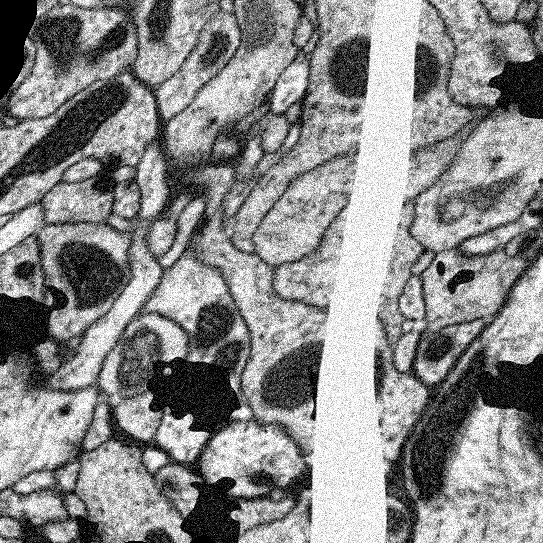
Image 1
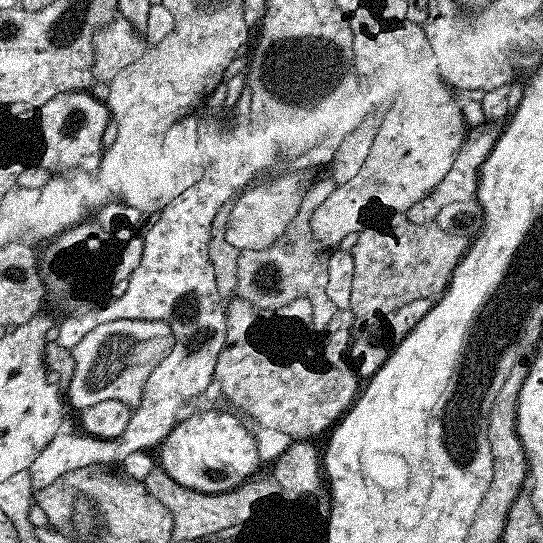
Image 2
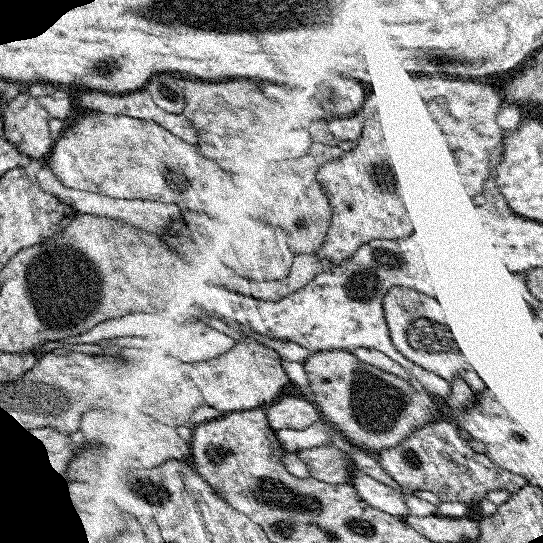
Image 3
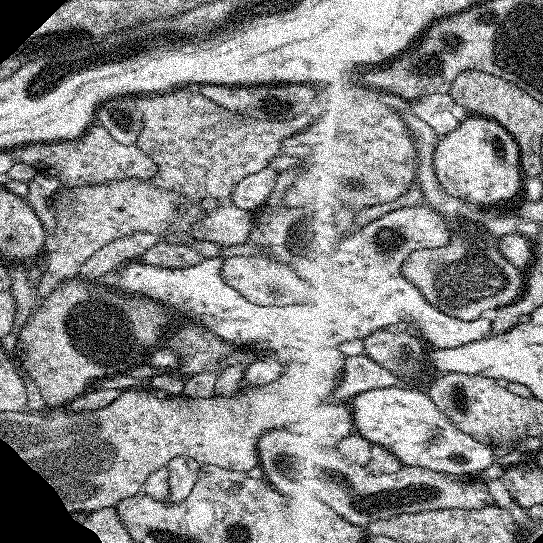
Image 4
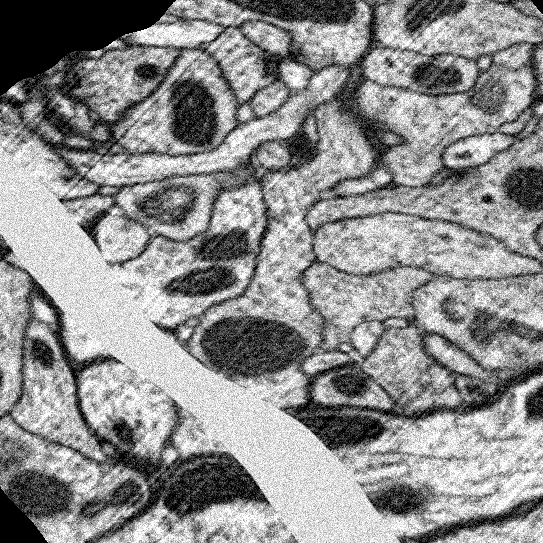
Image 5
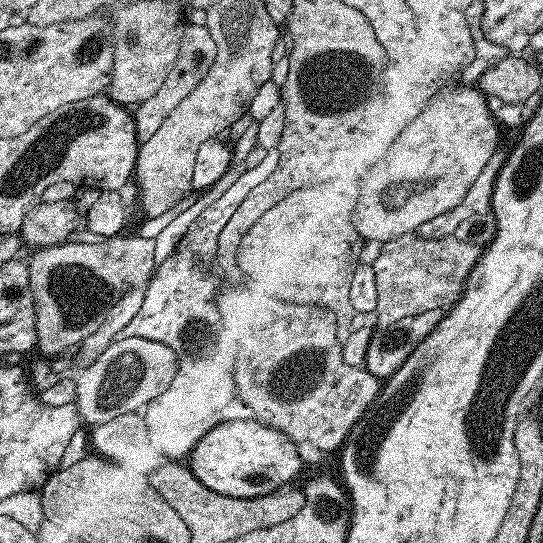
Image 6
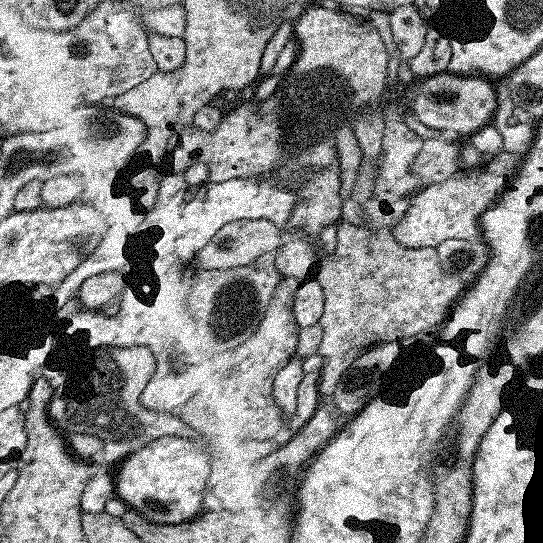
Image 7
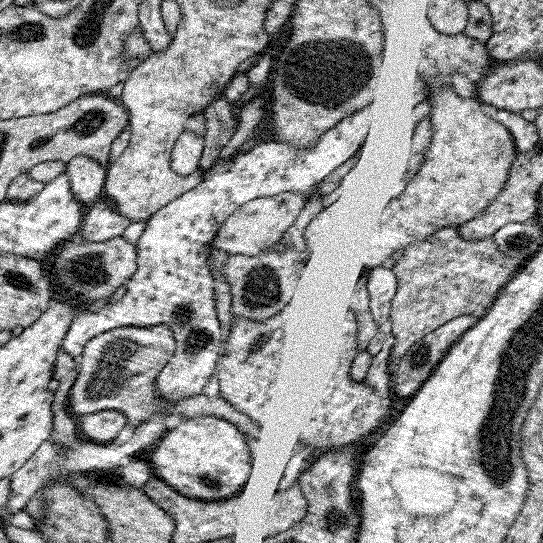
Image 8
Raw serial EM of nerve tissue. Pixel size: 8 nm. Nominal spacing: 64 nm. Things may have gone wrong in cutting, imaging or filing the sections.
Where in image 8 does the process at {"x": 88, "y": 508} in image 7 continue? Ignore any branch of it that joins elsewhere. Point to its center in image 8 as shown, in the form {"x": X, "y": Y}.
{"x": 118, "y": 371}

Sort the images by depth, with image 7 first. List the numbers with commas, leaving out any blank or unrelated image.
7, 4, 8, 2, 3, 6, 1, 5

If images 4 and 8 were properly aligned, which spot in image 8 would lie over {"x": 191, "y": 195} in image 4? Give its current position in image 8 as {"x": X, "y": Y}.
{"x": 418, "y": 239}

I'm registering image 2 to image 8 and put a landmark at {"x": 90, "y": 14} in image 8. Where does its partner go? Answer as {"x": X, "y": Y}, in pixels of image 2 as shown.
{"x": 69, "y": 15}

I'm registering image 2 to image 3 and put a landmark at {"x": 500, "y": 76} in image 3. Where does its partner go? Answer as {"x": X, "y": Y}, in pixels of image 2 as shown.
{"x": 321, "y": 450}

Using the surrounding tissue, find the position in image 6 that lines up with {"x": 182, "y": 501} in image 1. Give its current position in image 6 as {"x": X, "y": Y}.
{"x": 177, "y": 502}

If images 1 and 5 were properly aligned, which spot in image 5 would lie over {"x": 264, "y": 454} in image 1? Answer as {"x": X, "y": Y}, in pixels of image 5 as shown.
{"x": 136, "y": 408}

